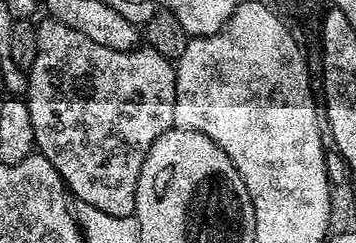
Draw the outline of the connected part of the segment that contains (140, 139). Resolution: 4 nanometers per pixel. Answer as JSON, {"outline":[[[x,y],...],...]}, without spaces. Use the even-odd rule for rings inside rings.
{"outline":[[[51,17],[35,24],[37,51],[33,65],[26,72],[26,102],[33,125],[35,150],[58,169],[64,186],[79,202],[94,205],[114,217],[136,214],[136,190],[146,153],[162,133],[174,126],[176,104],[176,69],[173,60],[147,45],[131,51],[106,49],[98,41],[62,25]]]}

